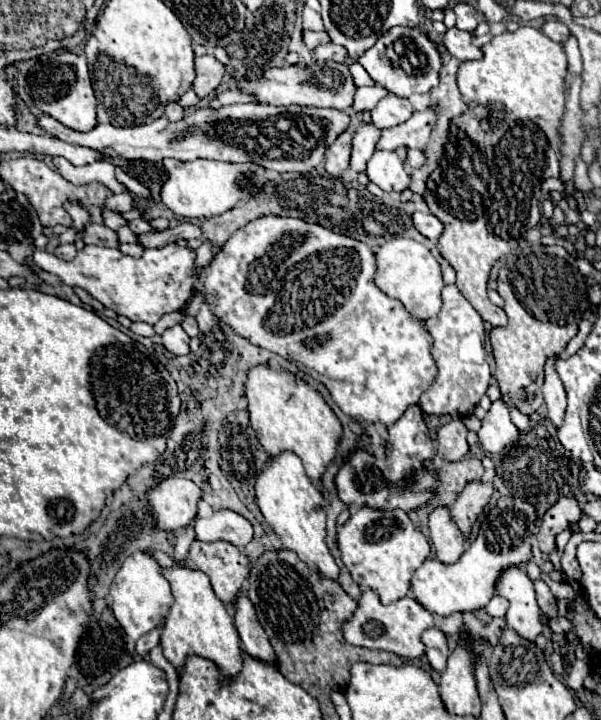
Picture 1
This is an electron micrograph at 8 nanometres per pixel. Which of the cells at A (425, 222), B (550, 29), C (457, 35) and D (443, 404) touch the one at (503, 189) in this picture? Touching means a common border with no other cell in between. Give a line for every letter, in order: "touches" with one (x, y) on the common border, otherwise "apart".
A: touches (441, 223)
B: touches (551, 39)
C: touches (477, 58)
D: touches (469, 302)

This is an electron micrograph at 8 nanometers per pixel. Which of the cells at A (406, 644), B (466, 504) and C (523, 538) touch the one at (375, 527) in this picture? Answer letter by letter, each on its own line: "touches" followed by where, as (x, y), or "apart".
A: touches (379, 596)
B: apart
C: touches (414, 573)

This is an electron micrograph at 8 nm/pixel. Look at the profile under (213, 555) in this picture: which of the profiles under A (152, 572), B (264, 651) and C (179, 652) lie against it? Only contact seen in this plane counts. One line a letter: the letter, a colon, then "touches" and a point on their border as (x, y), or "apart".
A: apart
B: touches (236, 599)
C: touches (210, 584)

